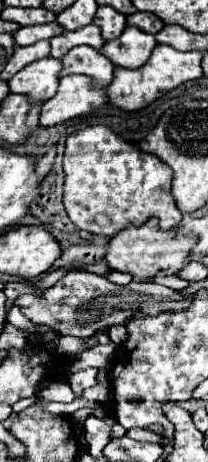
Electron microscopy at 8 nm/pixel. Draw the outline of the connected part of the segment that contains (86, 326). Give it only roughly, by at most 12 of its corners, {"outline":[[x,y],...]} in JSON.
{"outline":[[68,271],[22,313],[60,335],[140,315],[176,313],[192,297],[156,283],[114,285]]}

